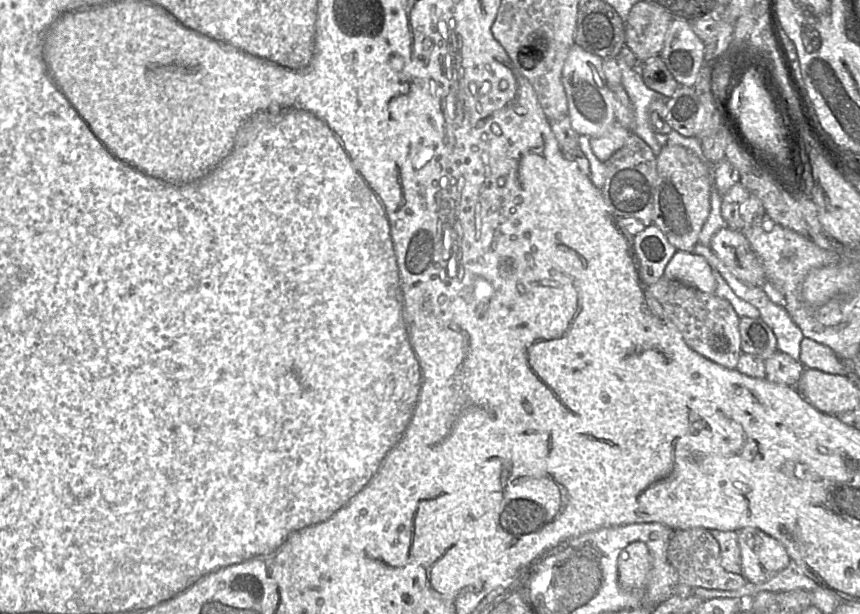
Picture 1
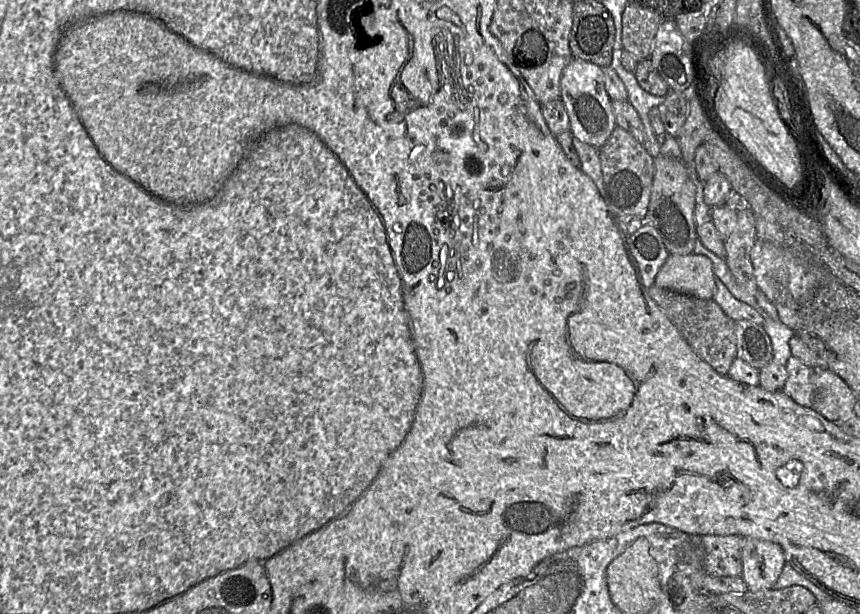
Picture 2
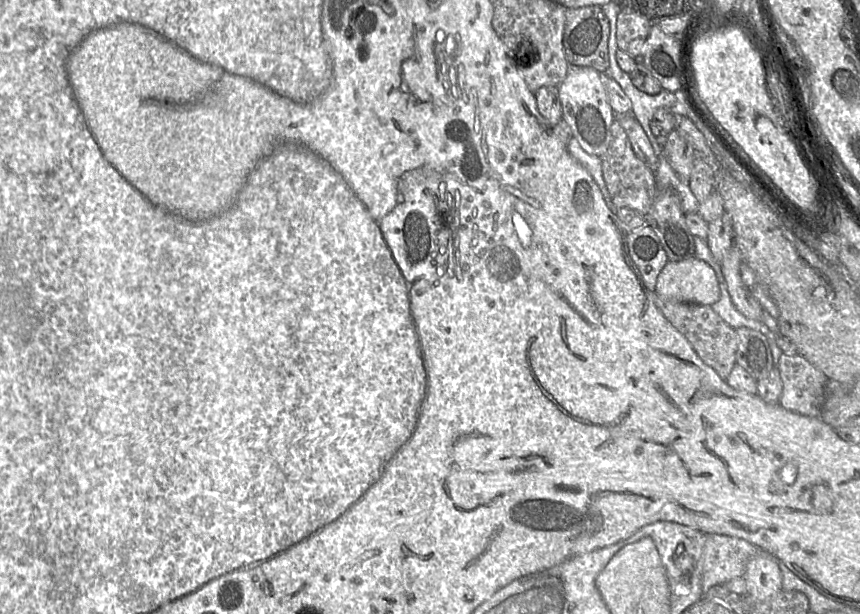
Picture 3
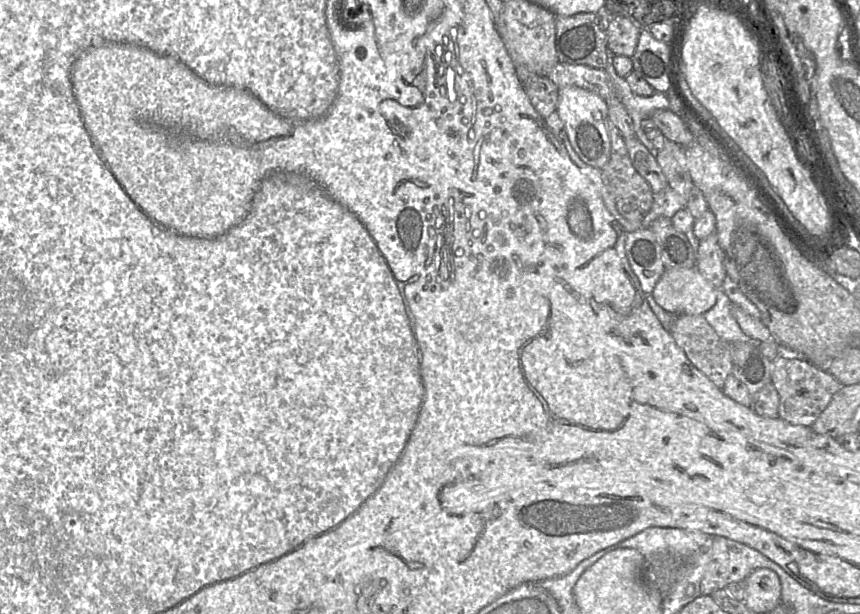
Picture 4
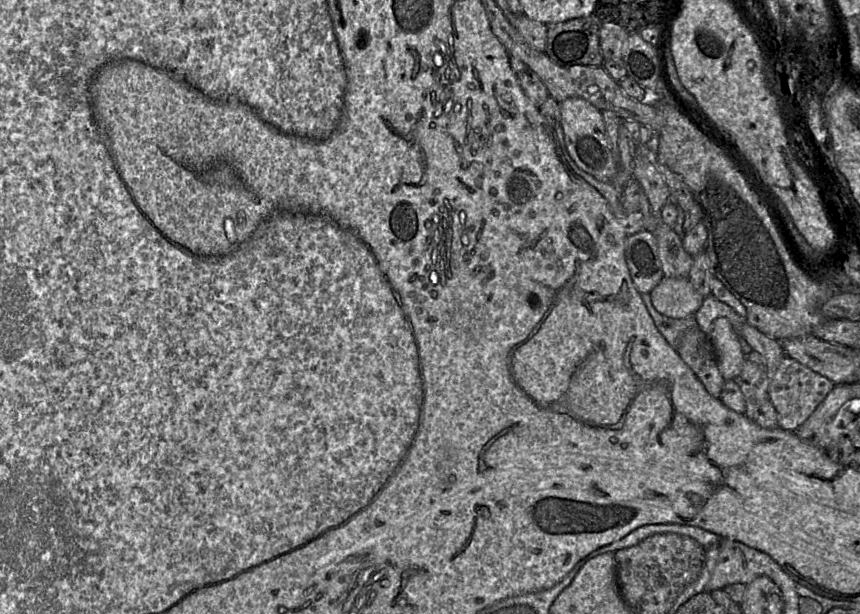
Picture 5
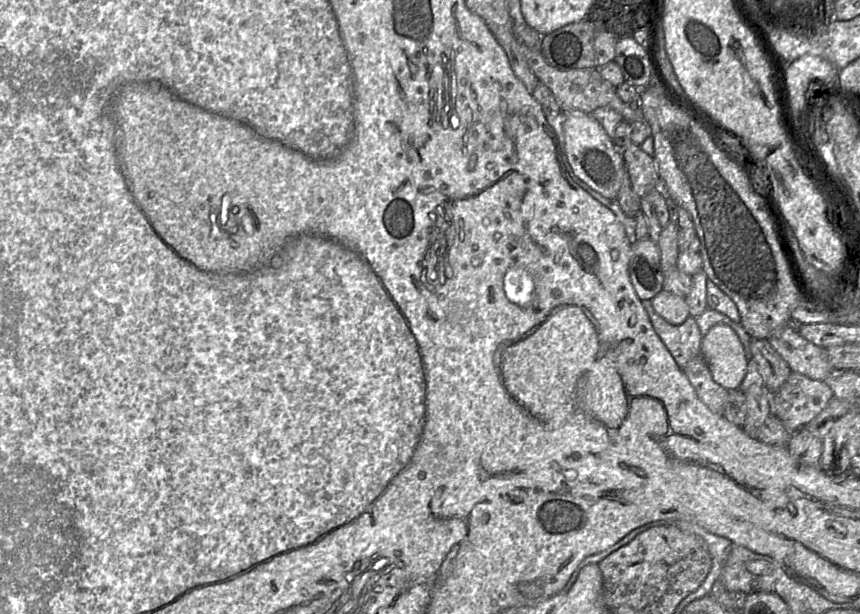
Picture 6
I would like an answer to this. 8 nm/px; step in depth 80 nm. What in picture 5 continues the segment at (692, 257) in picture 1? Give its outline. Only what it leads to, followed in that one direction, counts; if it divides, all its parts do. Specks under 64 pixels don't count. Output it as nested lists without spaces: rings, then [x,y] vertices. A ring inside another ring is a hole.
[[[664,277],[650,296],[658,312],[674,319],[694,316],[704,301],[704,297],[694,289],[689,278]]]

